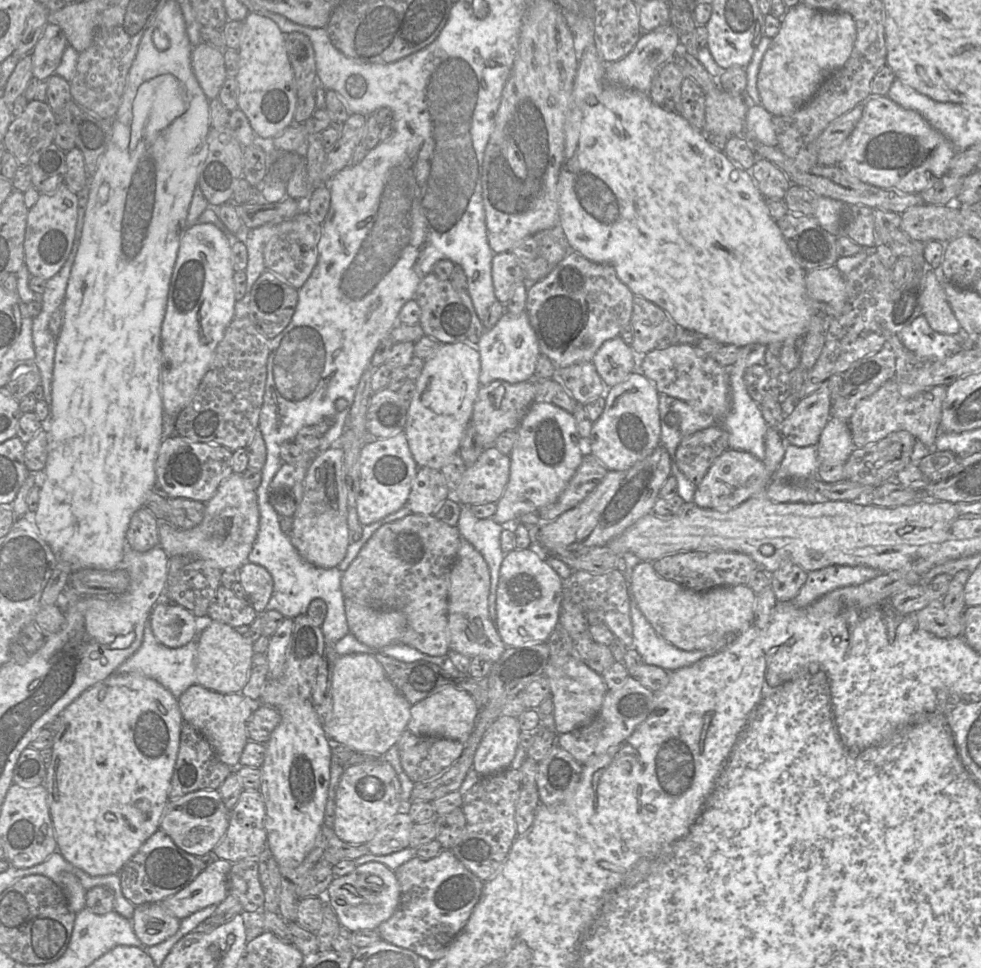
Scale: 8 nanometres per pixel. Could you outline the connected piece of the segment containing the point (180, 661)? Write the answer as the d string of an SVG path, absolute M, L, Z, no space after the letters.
M147 622L141 646L114 673L140 673L159 682L178 699L185 690L196 684L196 654L197 639L190 641L182 647L166 647L155 638L152 628Z

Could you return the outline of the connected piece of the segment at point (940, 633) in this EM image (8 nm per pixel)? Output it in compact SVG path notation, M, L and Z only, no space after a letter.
M932 602L915 613L918 626L934 636L943 639L962 636L964 612L947 610L942 602Z

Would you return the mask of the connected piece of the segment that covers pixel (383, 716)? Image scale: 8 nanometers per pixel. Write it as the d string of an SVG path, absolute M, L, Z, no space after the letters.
M365 653L341 655L333 664L332 710L322 726L331 742L346 745L355 752L385 754L407 729L411 706L390 681L382 665L373 655Z

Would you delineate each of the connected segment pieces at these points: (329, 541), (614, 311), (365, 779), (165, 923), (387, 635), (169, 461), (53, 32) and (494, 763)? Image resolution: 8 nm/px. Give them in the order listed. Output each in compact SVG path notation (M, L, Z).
M335 445L316 454L307 470L302 501L293 516L291 543L308 563L320 568L338 567L349 546L347 519L344 453L339 445Z
M571 251L556 265L556 267L547 276L533 284L528 284L527 304L525 310L528 313L530 324L536 333L540 353L547 356L556 367L556 369L560 370L573 364L592 362L596 352L605 341L620 336L623 328L629 324L631 320L633 297L634 294L619 279L613 267L592 262L576 251Z
M374 761L347 767L336 790L333 831L346 843L366 844L400 811L401 806L400 782L388 762Z
M160 903L136 906L131 921L135 935L146 946L165 941L173 936L180 926L180 920Z
M344 598L349 632L355 638L376 650L401 643L408 622L405 614L396 609L377 610Z
M176 433L170 437L164 438L155 464L156 477L161 492L167 498L186 498L206 503L217 492L221 483L233 473L231 458L232 452L221 445L191 442Z
M48 23L40 40L30 53L33 77L47 80L54 75L68 45L69 42L62 28Z
M501 716L497 718L484 734L476 750L473 768L480 778L491 776L510 768L519 746L520 729L517 718Z

